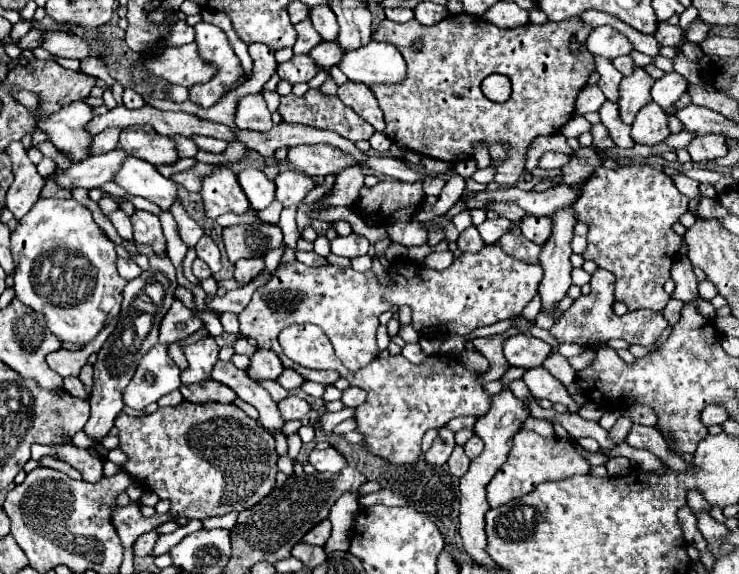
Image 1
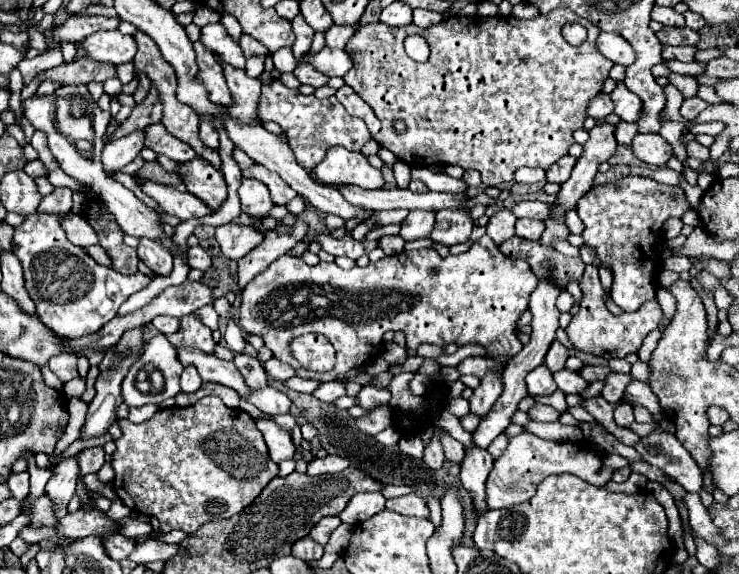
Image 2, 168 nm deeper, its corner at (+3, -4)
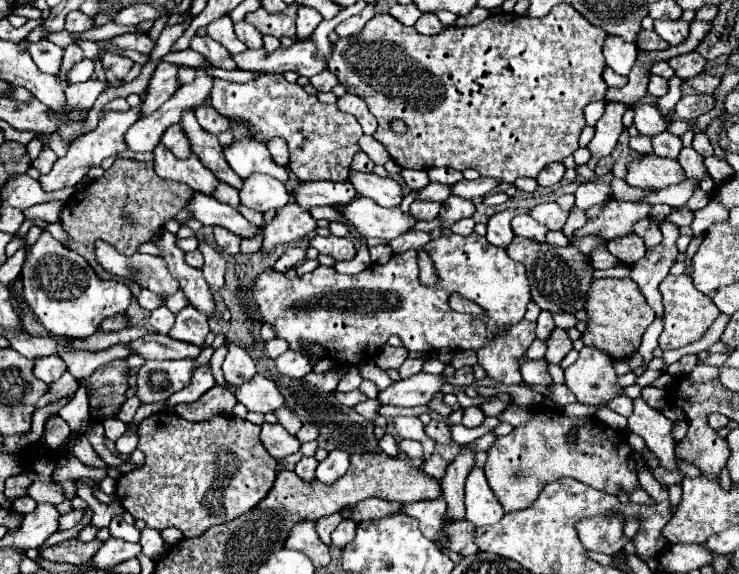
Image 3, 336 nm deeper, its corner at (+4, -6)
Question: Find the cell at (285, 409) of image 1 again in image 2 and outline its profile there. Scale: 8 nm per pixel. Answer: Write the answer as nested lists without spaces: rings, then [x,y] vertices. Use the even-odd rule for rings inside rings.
[[[267,386],[265,390],[253,390],[249,396],[249,402],[255,404],[259,410],[273,414],[273,416],[287,414],[291,408],[291,400],[273,386]]]

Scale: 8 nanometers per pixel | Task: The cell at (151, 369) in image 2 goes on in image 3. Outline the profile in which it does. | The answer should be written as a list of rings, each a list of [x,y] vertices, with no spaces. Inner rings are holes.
[[[212,346],[202,348],[200,360],[168,360],[168,362],[156,362],[148,360],[138,370],[138,392],[136,396],[142,400],[142,404],[148,402],[160,402],[172,396],[172,392],[178,392],[188,384],[192,378],[192,372],[200,366],[206,366],[212,356]]]

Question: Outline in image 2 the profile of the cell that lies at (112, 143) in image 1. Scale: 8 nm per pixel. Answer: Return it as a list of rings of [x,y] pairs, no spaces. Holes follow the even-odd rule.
[[[151,86],[151,90],[149,90],[147,98],[143,100],[143,104],[141,106],[135,106],[133,112],[131,112],[131,116],[123,124],[119,124],[117,126],[117,132],[109,134],[105,142],[113,142],[117,138],[123,138],[125,134],[143,130],[149,124],[157,124],[157,122],[161,122],[161,104],[157,102],[157,92]]]

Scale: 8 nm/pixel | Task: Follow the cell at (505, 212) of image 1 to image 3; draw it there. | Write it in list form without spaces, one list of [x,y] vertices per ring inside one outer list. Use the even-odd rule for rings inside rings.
[[[546,202],[546,204],[538,204],[532,208],[530,212],[532,216],[536,216],[536,220],[544,226],[548,226],[550,230],[562,230],[568,218],[568,212],[564,212],[556,202]]]

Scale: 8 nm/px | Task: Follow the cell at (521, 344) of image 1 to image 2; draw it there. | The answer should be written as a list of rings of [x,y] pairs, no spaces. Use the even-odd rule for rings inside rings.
[[[483,236],[471,244],[471,248],[459,256],[439,258],[437,250],[421,248],[409,250],[395,256],[385,256],[379,262],[369,262],[369,266],[355,266],[351,270],[341,270],[337,264],[319,262],[317,266],[307,266],[301,258],[281,256],[261,274],[257,274],[243,290],[243,304],[239,308],[239,326],[249,334],[261,334],[265,346],[273,356],[295,368],[299,376],[299,364],[291,358],[289,342],[307,332],[319,332],[337,350],[337,362],[331,374],[313,374],[311,380],[335,380],[335,376],[359,368],[367,358],[373,356],[373,350],[381,344],[381,336],[387,330],[401,330],[407,338],[407,348],[417,348],[419,344],[437,344],[445,346],[455,342],[463,344],[483,344],[491,356],[513,358],[521,352],[523,345],[515,334],[515,322],[527,310],[529,294],[537,286],[537,276],[531,266],[521,260],[507,258],[497,244]]]

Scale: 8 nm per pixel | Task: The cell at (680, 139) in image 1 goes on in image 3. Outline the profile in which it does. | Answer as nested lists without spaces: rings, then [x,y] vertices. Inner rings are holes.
[[[698,132],[698,134],[694,136],[694,146],[692,146],[692,148],[694,148],[694,150],[698,150],[704,158],[714,156],[714,146],[710,144],[708,136],[706,136],[706,134],[702,134],[702,132]]]

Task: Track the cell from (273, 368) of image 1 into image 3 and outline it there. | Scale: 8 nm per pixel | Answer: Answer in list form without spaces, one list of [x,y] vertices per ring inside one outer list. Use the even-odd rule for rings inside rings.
[[[292,350],[278,356],[276,366],[282,374],[292,376],[292,378],[304,378],[308,372],[312,372],[312,364],[310,364],[308,356],[302,352],[292,352]]]

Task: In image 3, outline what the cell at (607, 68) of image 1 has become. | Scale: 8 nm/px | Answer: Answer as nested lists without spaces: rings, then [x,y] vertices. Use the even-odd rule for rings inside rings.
[[[642,104],[642,106],[634,108],[634,126],[640,134],[652,138],[652,136],[658,136],[660,132],[664,132],[668,128],[668,122],[662,118],[658,108],[654,108],[650,104]]]

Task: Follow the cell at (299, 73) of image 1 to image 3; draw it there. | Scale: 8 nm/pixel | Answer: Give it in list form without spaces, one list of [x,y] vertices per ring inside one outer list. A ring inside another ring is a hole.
[[[324,70],[324,72],[316,74],[316,76],[312,76],[312,78],[310,78],[310,84],[312,84],[316,90],[320,90],[320,92],[330,92],[330,90],[338,84],[338,78],[336,78],[330,70]]]

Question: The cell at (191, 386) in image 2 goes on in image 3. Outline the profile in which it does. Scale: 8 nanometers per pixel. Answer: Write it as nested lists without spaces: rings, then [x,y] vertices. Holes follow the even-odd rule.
[[[202,366],[200,370],[196,370],[196,374],[192,376],[192,382],[186,388],[182,388],[180,392],[174,392],[168,398],[168,408],[174,408],[180,402],[194,402],[204,392],[208,392],[212,386],[214,386],[214,378],[210,372],[210,366]]]

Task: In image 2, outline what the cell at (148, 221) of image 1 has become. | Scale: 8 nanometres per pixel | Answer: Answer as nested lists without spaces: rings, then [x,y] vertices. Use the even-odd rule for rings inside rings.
[[[139,238],[137,254],[139,254],[139,260],[145,262],[153,272],[163,274],[163,276],[171,274],[173,256],[161,246],[161,242],[153,242],[149,238]]]

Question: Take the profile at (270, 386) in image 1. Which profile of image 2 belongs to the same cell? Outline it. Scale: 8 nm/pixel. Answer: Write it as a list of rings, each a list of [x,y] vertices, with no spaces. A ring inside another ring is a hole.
[[[235,354],[233,362],[239,368],[239,372],[243,374],[247,386],[251,386],[253,390],[255,388],[261,390],[261,386],[269,386],[269,376],[265,374],[263,364],[257,358],[247,356],[247,354]]]

